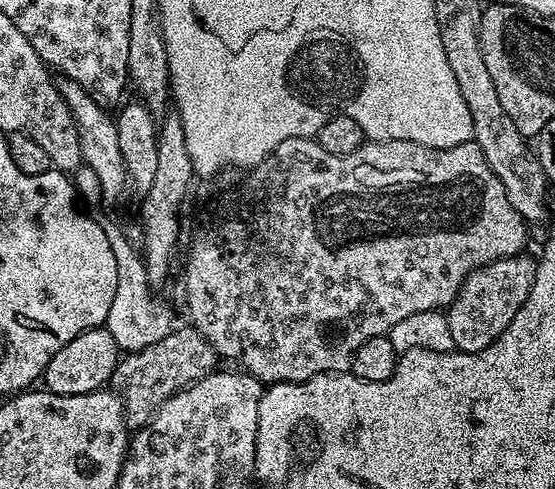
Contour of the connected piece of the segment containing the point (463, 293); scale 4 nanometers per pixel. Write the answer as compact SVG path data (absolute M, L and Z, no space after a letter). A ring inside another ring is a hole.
M522 253L513 258L490 262L480 270L474 270L463 281L459 295L445 310L449 320L449 332L453 335L453 344L458 353L481 352L489 348L489 344L493 344L493 340L497 340L501 332L505 332L505 328L509 328L513 316L517 316L517 308L525 304L525 296L529 296L533 288L536 259L527 257L526 253Z

